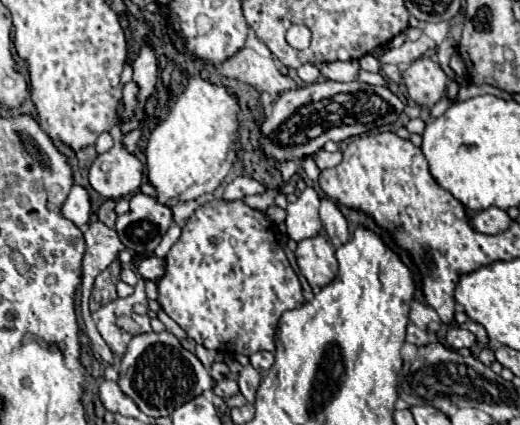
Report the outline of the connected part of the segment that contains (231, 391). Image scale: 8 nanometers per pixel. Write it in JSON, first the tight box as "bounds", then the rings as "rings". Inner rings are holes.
{"bounds":[213,379,239,399],"rings":[[[223,379],[223,381],[217,381],[215,383],[215,387],[213,387],[213,393],[215,395],[219,395],[219,397],[223,397],[223,399],[227,399],[227,397],[231,397],[231,395],[235,395],[235,393],[239,393],[239,387],[237,387],[237,383],[233,381],[233,379]]]}

